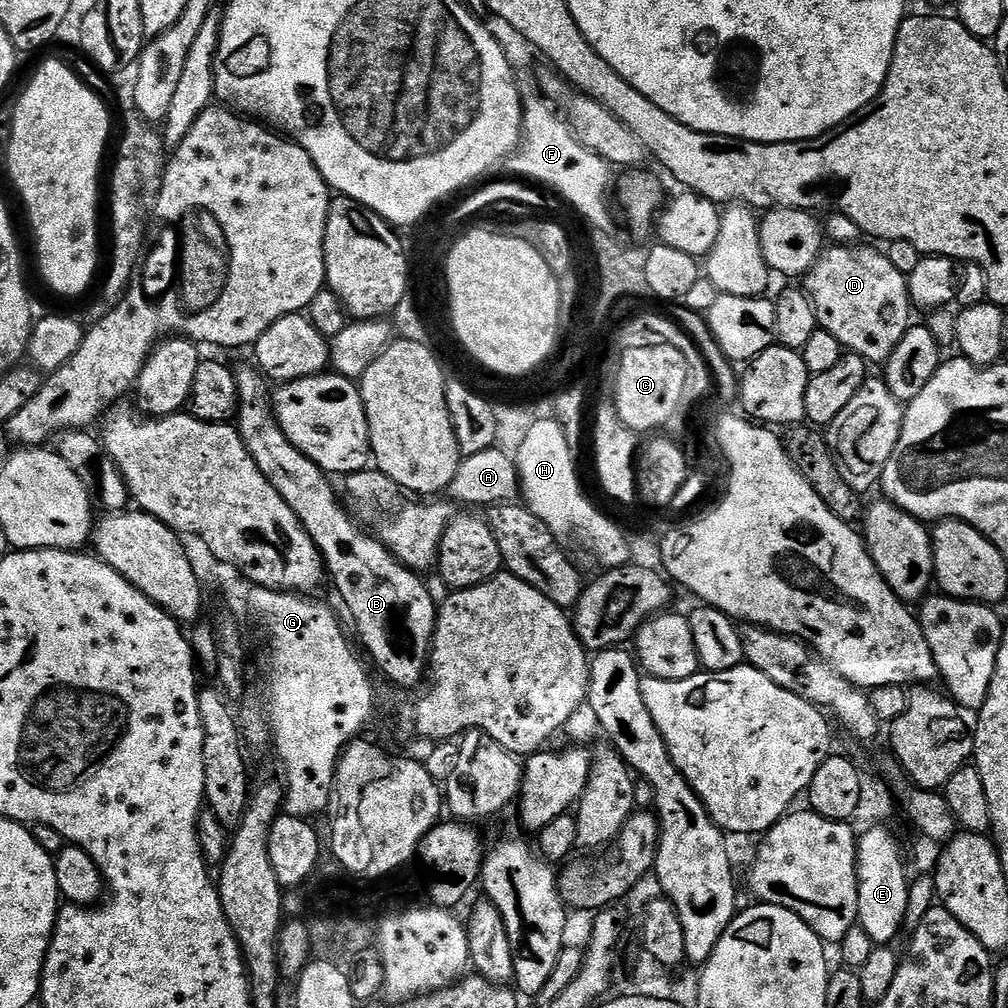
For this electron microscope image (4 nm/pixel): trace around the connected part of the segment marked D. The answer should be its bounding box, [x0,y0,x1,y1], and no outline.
[802,246,914,366]

